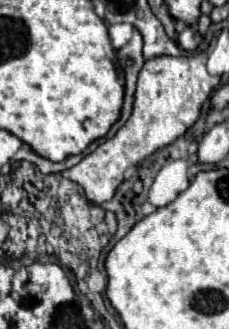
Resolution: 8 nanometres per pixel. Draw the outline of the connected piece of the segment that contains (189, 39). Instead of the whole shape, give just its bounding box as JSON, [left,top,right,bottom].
[178,28,202,52]

